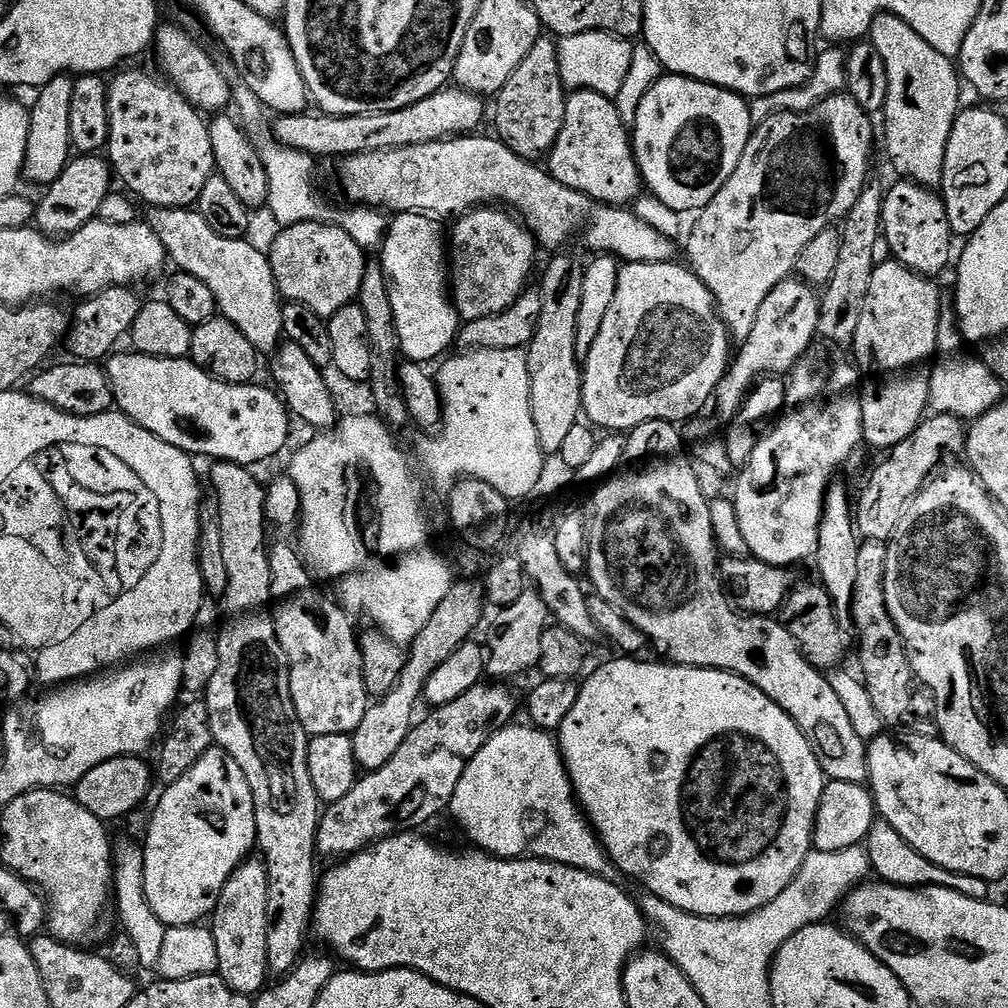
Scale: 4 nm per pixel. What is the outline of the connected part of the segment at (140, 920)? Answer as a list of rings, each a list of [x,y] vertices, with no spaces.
[[[135,839],[116,840],[114,844],[114,912],[120,915],[120,924],[123,935],[129,936],[134,942],[134,947],[138,953],[138,962],[141,969],[156,970],[158,969],[158,958],[162,958],[162,946],[168,933],[168,928],[158,918],[158,914],[154,914],[154,910],[150,910],[150,906],[146,902],[146,862],[144,861],[143,847]]]

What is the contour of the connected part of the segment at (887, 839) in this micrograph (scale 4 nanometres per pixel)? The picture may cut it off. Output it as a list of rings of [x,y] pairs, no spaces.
[[[885,820],[875,821],[873,828],[869,830],[866,847],[868,860],[872,863],[872,872],[880,875],[877,877],[885,884],[897,884],[903,888],[929,888],[930,885],[936,884],[940,888],[949,888],[958,894],[966,894],[966,898],[989,899],[989,881],[951,872],[922,858],[922,854],[918,854],[918,850],[914,850],[914,846],[910,846],[910,842],[906,842],[906,838],[902,838],[902,834],[898,834],[898,830],[894,830],[894,826],[890,826]]]

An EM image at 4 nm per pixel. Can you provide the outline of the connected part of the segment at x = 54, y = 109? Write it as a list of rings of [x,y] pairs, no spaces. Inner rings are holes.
[[[65,74],[55,76],[35,93],[36,101],[30,104],[28,113],[30,130],[22,173],[25,181],[29,180],[32,184],[40,184],[39,186],[53,184],[58,174],[62,174],[62,170],[68,165],[74,152],[70,138],[70,102],[74,99],[75,85],[76,80],[71,75]]]

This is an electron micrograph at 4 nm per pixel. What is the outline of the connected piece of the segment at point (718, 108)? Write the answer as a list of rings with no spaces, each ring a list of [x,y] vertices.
[[[661,76],[650,94],[642,98],[642,106],[638,106],[638,118],[630,128],[632,151],[636,154],[636,164],[640,167],[647,191],[670,206],[670,210],[681,214],[699,213],[715,198],[718,190],[726,186],[726,178],[734,174],[752,136],[753,127],[749,101],[740,93],[701,80],[691,80],[689,76]]]

